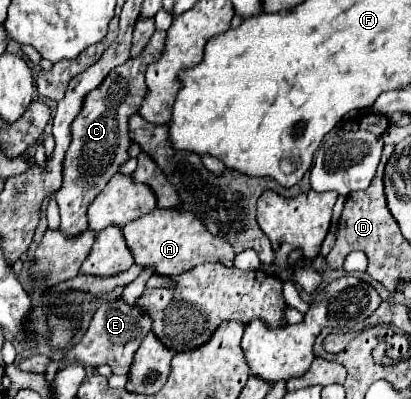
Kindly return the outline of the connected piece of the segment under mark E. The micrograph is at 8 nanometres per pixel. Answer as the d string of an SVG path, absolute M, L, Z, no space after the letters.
M116 298L112 302L104 302L96 310L88 326L88 332L82 336L82 340L74 348L66 352L66 356L70 362L80 362L92 368L98 368L100 364L108 364L114 374L128 374L134 354L150 330L152 330L150 316L146 316L138 306L130 306L122 302L120 298Z

